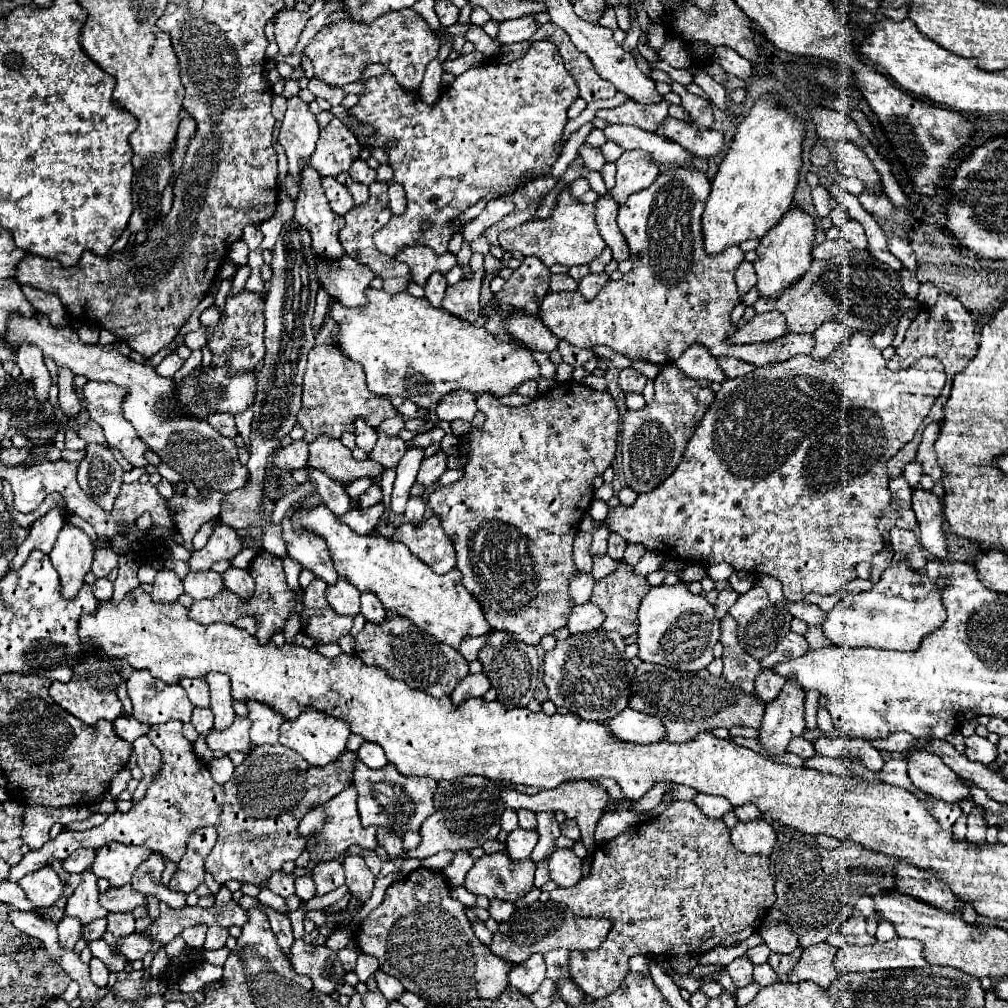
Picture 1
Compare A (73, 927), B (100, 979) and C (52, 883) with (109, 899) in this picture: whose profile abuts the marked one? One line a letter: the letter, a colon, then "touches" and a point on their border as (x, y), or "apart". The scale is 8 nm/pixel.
A: apart
B: apart
C: apart

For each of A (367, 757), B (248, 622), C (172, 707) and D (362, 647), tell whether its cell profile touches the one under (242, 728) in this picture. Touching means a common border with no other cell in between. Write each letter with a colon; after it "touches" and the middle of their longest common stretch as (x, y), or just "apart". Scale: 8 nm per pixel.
A: apart
B: apart
C: apart
D: apart

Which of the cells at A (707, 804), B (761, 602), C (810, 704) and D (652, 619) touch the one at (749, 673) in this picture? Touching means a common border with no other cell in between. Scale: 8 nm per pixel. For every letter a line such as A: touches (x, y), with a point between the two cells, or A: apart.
A: apart
B: touches (738, 639)
C: apart
D: touches (719, 629)

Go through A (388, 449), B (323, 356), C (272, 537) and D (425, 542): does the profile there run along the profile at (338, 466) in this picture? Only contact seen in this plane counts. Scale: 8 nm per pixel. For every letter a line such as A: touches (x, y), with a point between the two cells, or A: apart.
A: touches (376, 461)
B: touches (326, 436)
C: apart
D: apart

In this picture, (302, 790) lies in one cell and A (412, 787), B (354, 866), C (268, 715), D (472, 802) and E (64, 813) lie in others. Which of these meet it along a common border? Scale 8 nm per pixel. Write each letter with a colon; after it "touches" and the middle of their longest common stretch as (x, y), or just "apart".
A: touches (353, 771)
B: apart
C: touches (265, 744)
D: apart
E: touches (41, 846)

